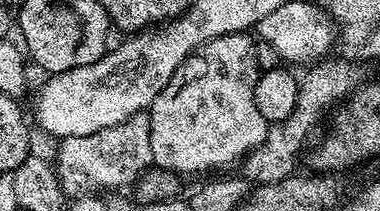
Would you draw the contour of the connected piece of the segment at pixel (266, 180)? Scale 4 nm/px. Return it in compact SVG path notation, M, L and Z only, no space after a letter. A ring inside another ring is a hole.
M342 57L324 58L322 61L308 66L304 75L299 79L299 92L297 93L297 105L289 117L280 123L272 123L268 126L265 141L257 145L248 153L247 158L242 160L241 174L252 185L264 187L273 185L277 181L285 181L291 175L296 174L299 158L308 150L307 142L311 134L319 127L319 122L327 115L327 110L338 108L349 96L356 92L360 86L359 71L354 62Z

